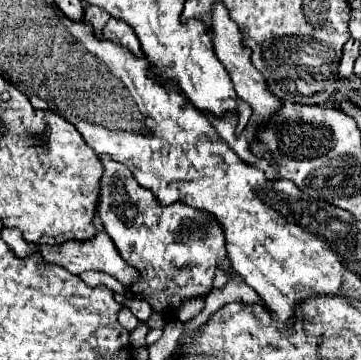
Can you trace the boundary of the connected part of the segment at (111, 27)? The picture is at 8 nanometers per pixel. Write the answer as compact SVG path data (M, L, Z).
M109 19L105 27L103 27L103 39L109 39L113 43L119 43L123 47L127 47L133 55L143 55L139 39L133 35L133 29L127 23L121 23L117 19Z

